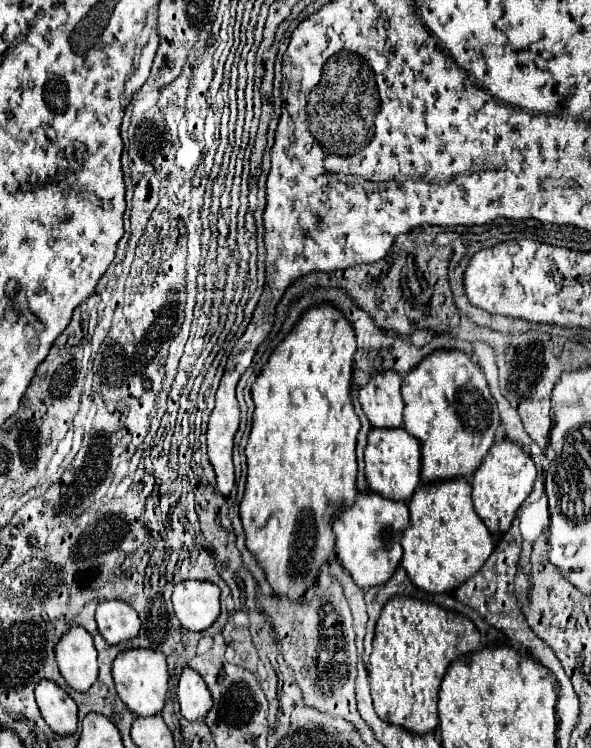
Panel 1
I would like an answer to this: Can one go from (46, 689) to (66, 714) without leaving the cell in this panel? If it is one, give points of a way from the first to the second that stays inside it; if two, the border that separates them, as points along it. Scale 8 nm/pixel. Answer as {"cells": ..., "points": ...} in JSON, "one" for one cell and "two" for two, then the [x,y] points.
{"cells":"one","points":[[56,702]]}

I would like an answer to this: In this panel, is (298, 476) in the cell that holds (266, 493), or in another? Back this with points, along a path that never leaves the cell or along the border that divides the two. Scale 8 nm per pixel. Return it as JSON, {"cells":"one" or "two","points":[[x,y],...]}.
{"cells":"one","points":[[278,475]]}

